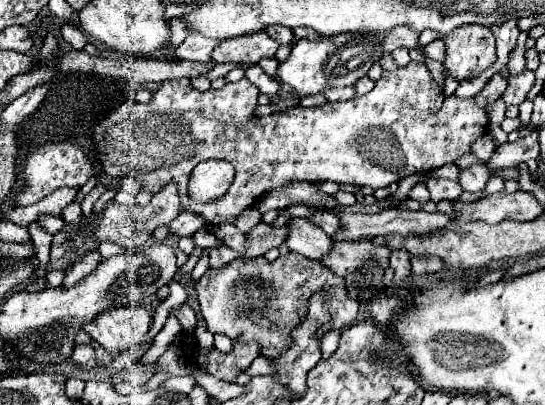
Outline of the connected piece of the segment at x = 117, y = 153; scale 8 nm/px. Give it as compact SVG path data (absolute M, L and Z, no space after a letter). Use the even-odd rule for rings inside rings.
M383 55L381 65L385 69L381 79L375 83L375 89L363 97L325 103L313 109L297 105L293 107L293 111L269 117L253 115L259 89L247 77L237 83L227 83L221 89L209 89L205 93L195 91L189 85L189 79L165 81L153 95L151 103L143 105L139 101L125 101L113 113L101 119L93 131L95 151L99 161L103 163L103 171L109 177L139 177L143 187L153 193L157 193L165 183L177 181L181 209L199 213L213 225L227 219L235 221L235 217L243 209L251 207L259 195L269 189L287 185L289 181L335 181L379 189L387 187L393 181L401 181L403 177L431 171L445 163L455 163L459 157L471 153L471 145L485 133L489 123L487 111L481 109L473 97L459 99L457 95L445 95L441 109L433 111L431 107L437 97L443 95L443 91L431 77L431 71L425 67L425 63L411 61L407 67L397 67L391 55ZM205 159L229 161L235 167L235 179L223 197L209 203L195 203L189 197L187 185L195 165Z

